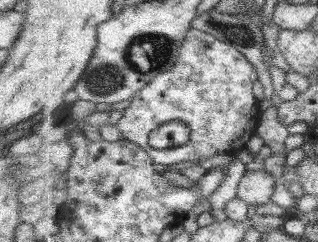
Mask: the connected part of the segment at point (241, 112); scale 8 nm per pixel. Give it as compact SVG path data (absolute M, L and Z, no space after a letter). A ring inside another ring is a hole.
M191 27L178 50L179 58L168 71L157 75L145 88L132 97L129 106L124 109L123 117L116 123L122 133L122 138L142 146L150 153L156 164L172 166L172 164L187 161L199 161L211 158L215 154L236 154L245 150L245 144L256 134L260 121L259 100L253 94L253 82L258 80L258 72L237 46L231 45L225 39L219 39L208 32ZM182 120L191 128L191 140L183 146L159 150L150 145L152 130L166 122Z

